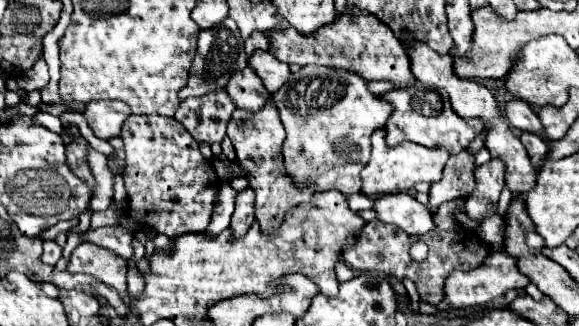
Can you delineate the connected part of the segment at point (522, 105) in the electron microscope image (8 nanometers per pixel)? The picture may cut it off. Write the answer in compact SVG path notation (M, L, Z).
M510 98L506 102L504 114L506 114L506 118L510 120L510 124L514 128L520 128L520 130L526 130L526 132L534 132L534 134L540 134L542 138L546 138L544 130L540 126L540 120L536 118L536 112L530 108L528 102L518 100L518 98Z

